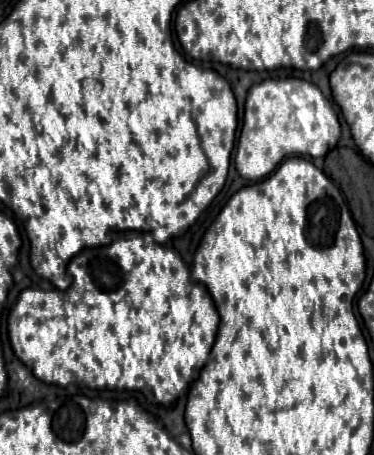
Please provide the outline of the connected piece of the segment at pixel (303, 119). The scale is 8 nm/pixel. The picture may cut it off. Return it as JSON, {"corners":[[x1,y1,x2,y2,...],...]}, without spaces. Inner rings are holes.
{"corners":[[297,77,265,79,255,83,247,93,235,167,247,181,261,181,287,157,323,157,337,145,339,137,341,125,337,113,317,85]]}

